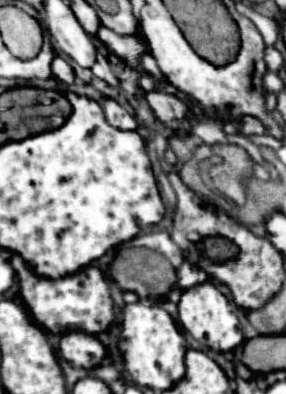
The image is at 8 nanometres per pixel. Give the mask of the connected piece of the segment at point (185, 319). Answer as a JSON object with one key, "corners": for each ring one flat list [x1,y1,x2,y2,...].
{"corners":[[201,283,193,289,183,291,179,301,179,323,187,333,191,333,199,343,207,345,213,351,229,353,243,343,243,333,239,329,239,319,235,315,235,305,227,299,213,283]]}

